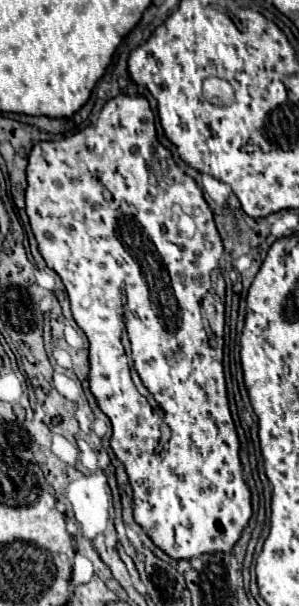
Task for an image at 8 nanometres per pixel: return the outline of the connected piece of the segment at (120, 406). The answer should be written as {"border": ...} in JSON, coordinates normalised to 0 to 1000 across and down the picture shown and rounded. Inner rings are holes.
{"border":[[[401,153],[395,160],[368,163],[348,173],[328,196],[314,203],[301,203],[288,213],[274,213],[274,216],[261,216],[261,219],[247,219],[221,229],[201,229],[201,233],[140,233],[140,236],[114,239],[114,246],[100,249],[100,259],[94,259],[87,351],[94,351],[100,371],[107,371],[114,391],[127,398],[134,421],[147,424],[154,437],[201,454],[201,460],[221,474],[221,483],[234,490],[234,507],[241,507],[247,530],[261,533],[261,540],[294,556],[294,566],[301,566],[301,576],[294,576],[301,645],[321,655],[321,665],[341,675],[341,682],[355,682],[361,691],[375,695],[375,711],[381,715],[375,715],[375,724],[368,724],[368,738],[375,738],[381,751],[395,754],[395,761],[408,761],[408,767],[428,781],[428,794],[435,794],[435,804],[441,804],[441,827],[448,827],[448,860],[475,873],[488,873],[488,883],[515,893],[515,899],[535,903],[575,922],[649,922],[649,919],[669,919],[676,913],[769,913],[783,906],[789,893],[803,889],[816,870],[829,866],[836,853],[843,853],[843,833],[836,833],[836,807],[829,807],[829,800],[816,797],[816,787],[809,787],[803,728],[796,728],[783,695],[776,695],[776,685],[769,685],[769,672],[763,672],[756,625],[749,625],[749,606],[742,606],[742,561],[753,538],[749,487],[756,487],[756,480],[749,480],[749,460],[742,460],[742,450],[736,450],[729,441],[736,441],[736,424],[749,417],[749,408],[742,408],[736,384],[716,371],[709,348],[702,348],[696,335],[682,332],[676,312],[662,309],[662,302],[642,292],[609,285],[609,279],[582,269],[575,252],[535,239],[535,233],[522,226],[515,186],[508,186],[488,160],[475,160],[475,157],[435,160],[421,153]],[[548,269],[562,272],[562,279],[542,276]],[[488,272],[508,276],[508,289],[515,289],[508,295],[502,295],[502,285],[495,285]],[[569,338],[589,338],[589,345],[602,345],[609,351],[622,351],[649,365],[642,391],[629,391],[602,378],[569,381],[569,345],[575,345]],[[415,533],[421,533],[435,573],[441,573],[448,609],[475,622],[482,639],[535,665],[535,675],[548,682],[515,678],[508,668],[488,662],[488,655],[475,655],[462,649],[462,642],[441,629],[435,602],[428,602],[415,573],[401,566]]]}

